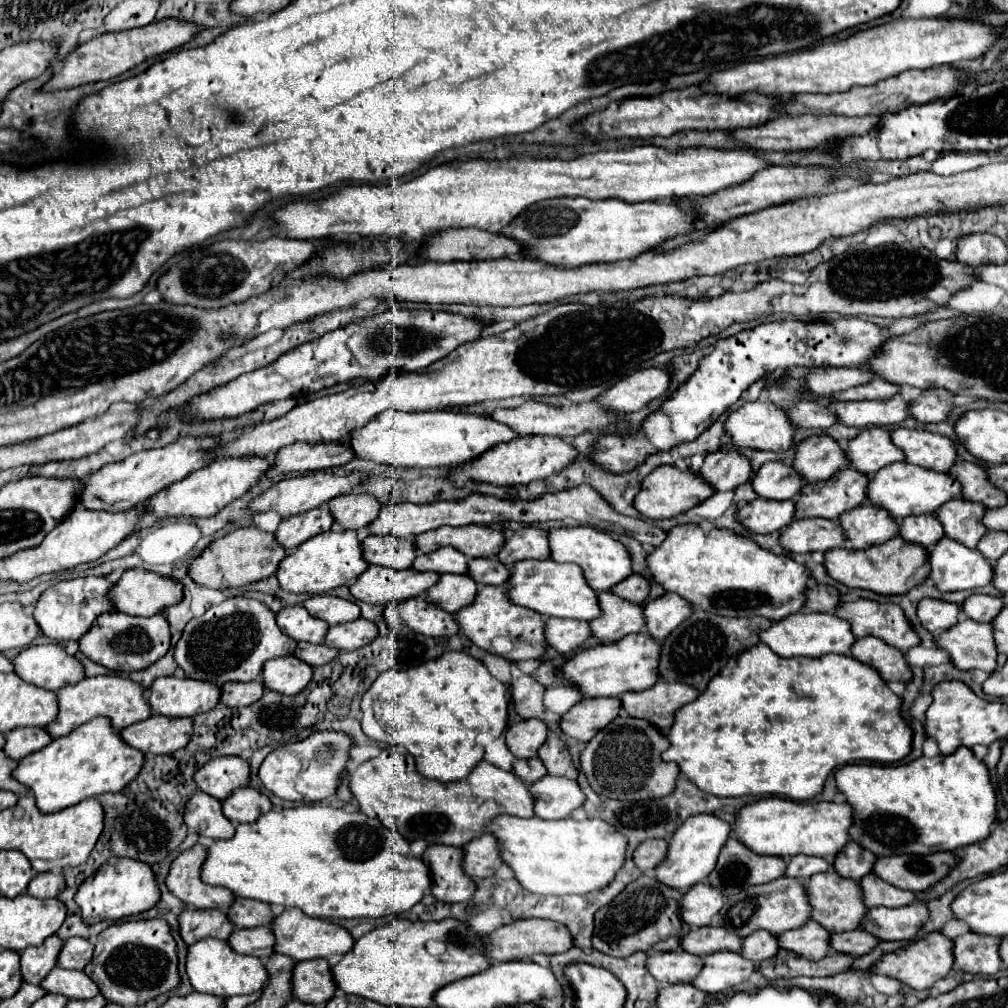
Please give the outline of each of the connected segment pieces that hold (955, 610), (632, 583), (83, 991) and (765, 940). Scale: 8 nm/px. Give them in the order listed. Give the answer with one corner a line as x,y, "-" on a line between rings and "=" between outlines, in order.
922,599
916,607
916,615
924,629
930,633
940,633
958,623
960,607
940,599
=
632,573
632,577
626,577
618,585
614,585
612,593
616,593
618,597
622,597
630,603
642,603
648,597
648,581
640,575
=
54,967
48,973
48,977
44,977
40,987
46,993
58,993
64,995
66,999
90,999
100,993
96,989
96,983
84,971
72,971
60,967
=
756,931
748,937
744,937
738,953
752,963
760,963
766,957
776,955
776,951
778,951
776,949
776,937
772,937
770,933
764,933
764,931

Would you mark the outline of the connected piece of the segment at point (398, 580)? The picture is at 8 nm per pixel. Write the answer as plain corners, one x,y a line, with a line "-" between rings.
370,565
358,579
350,585
350,593
356,601
388,605
394,601
404,601
422,595
428,587
438,581
436,573
420,573
414,569
388,569

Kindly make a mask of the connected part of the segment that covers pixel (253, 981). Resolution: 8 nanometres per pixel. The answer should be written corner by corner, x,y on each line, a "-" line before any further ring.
202,939
188,947
186,955
186,975
190,985
198,993
210,993
218,997
232,997
232,995
248,995
264,989
266,973
264,963
252,955
234,953
226,941
218,939

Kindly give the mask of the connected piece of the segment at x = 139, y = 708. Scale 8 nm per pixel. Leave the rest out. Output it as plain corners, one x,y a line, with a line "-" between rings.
100,675
82,679
74,685
66,685
56,691
58,697
58,715
54,721
46,725
46,731
52,737
62,737
64,733
70,733
76,729
76,725
88,723
94,717
108,717
114,731
120,731
128,725
134,725
138,721
148,719
152,713
148,713
148,705
144,705
144,693
142,687
130,679
122,679
116,675

